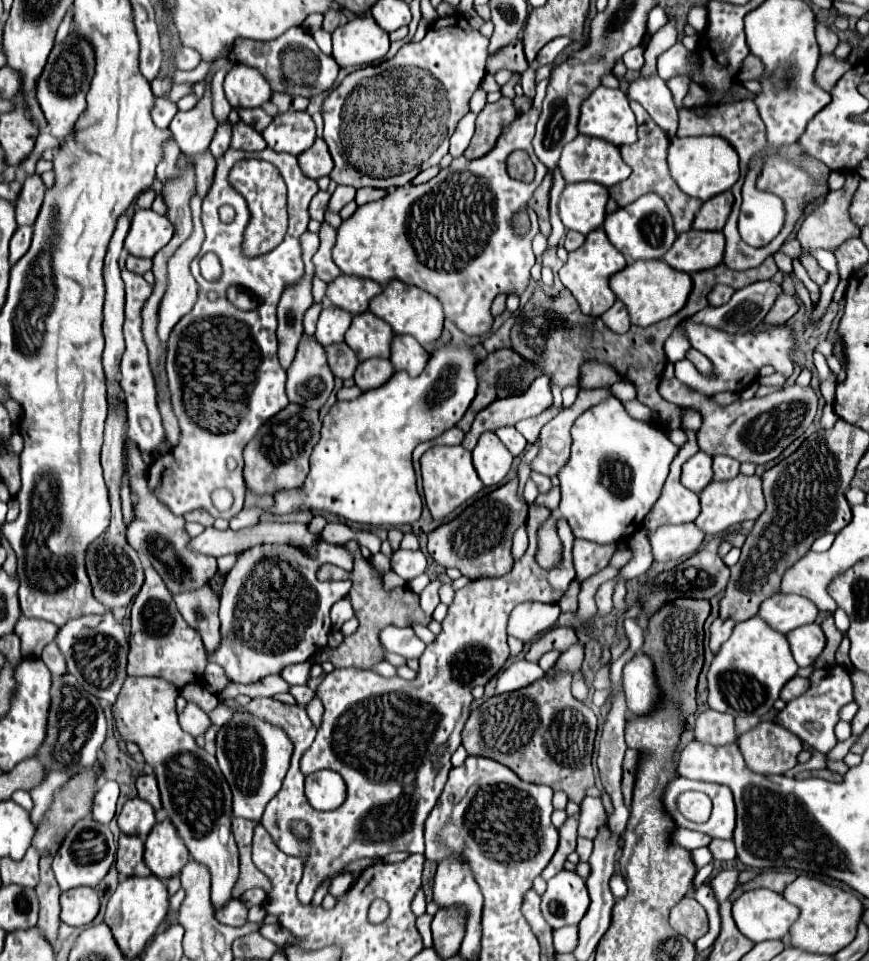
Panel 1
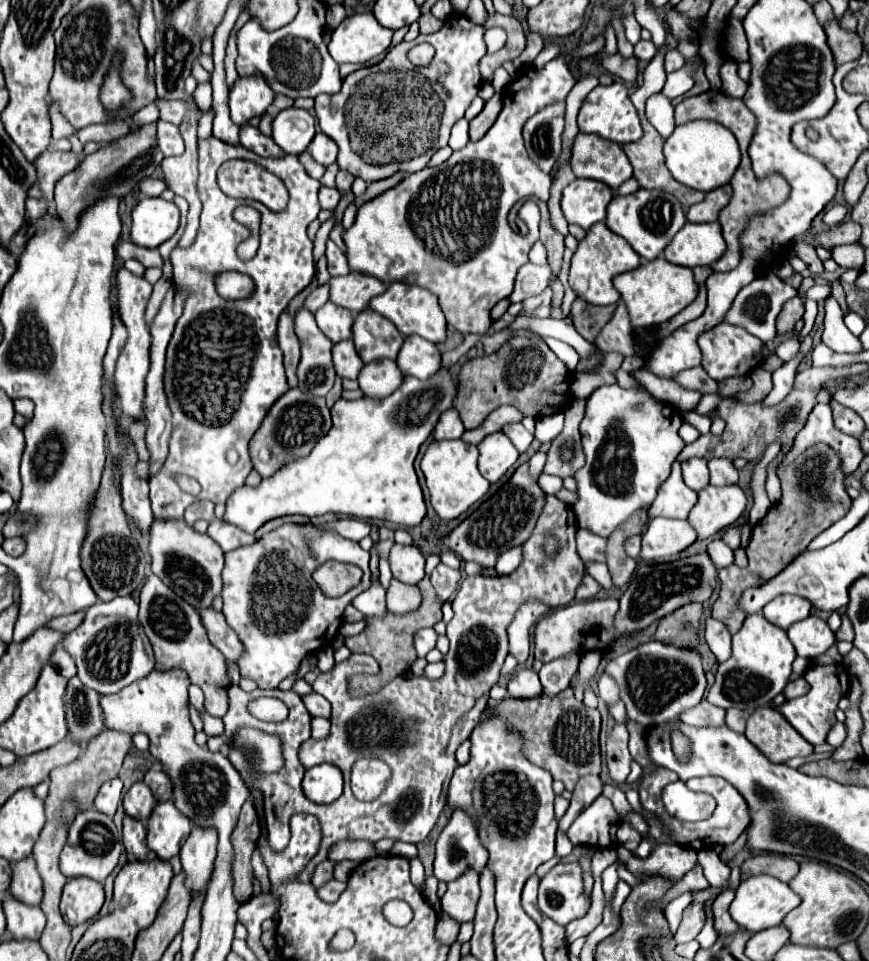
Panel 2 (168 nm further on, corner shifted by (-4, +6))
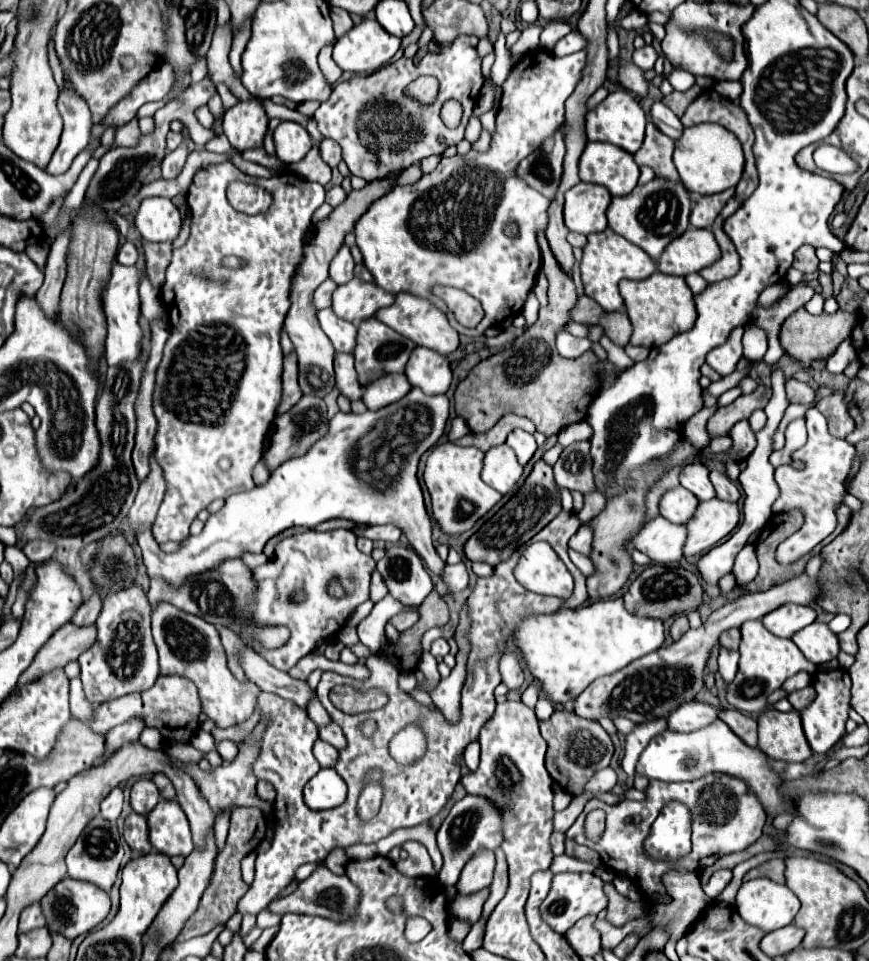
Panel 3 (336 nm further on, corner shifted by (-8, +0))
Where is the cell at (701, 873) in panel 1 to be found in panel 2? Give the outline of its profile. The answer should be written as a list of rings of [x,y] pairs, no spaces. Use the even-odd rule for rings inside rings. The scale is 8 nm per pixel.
[[[689,891],[689,893],[683,893],[683,895],[679,895],[677,899],[673,899],[667,907],[665,907],[665,917],[667,917],[667,921],[669,921],[669,927],[671,927],[671,931],[675,933],[675,929],[679,927],[679,921],[681,921],[681,913],[683,913],[683,909],[691,903],[691,897],[695,895],[695,891]]]

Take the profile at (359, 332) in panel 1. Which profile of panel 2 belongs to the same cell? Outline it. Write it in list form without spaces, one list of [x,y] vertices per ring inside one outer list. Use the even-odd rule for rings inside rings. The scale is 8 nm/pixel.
[[[365,309],[353,323],[353,343],[359,357],[365,363],[371,363],[383,357],[395,359],[403,345],[403,335],[387,317],[381,317],[373,309]]]

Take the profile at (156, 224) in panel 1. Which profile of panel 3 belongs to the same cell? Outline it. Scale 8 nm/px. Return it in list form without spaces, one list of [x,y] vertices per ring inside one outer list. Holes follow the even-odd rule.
[[[149,197],[139,207],[135,227],[145,241],[173,241],[181,231],[181,215],[171,199]]]

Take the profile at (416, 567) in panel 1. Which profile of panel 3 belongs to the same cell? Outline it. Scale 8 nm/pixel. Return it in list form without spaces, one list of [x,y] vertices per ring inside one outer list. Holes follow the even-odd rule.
[[[387,547],[385,557],[377,561],[377,571],[381,573],[389,595],[403,605],[419,607],[433,591],[431,575],[411,547]]]

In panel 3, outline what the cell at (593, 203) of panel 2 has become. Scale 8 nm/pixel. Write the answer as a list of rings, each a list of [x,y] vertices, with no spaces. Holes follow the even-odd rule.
[[[579,183],[565,193],[565,225],[575,233],[597,233],[607,229],[605,209],[611,195],[605,187],[593,183]]]

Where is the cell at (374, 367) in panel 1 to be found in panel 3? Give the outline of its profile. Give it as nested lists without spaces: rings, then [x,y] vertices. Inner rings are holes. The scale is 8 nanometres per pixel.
[[[383,375],[383,379],[377,379],[375,383],[369,383],[363,393],[363,403],[367,409],[377,411],[385,405],[391,405],[405,397],[411,391],[411,385],[405,375]]]

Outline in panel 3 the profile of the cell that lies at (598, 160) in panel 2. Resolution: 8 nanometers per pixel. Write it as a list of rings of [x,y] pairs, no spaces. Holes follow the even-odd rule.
[[[589,141],[581,155],[579,177],[585,183],[607,187],[613,197],[623,197],[635,189],[639,167],[631,153],[619,147],[611,147],[611,143]]]

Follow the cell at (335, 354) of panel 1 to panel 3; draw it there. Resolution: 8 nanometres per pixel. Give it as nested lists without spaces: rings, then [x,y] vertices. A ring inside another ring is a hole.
[[[337,353],[335,355],[335,381],[341,395],[349,401],[357,401],[363,395],[363,387],[357,381],[357,371],[353,367],[353,355]]]

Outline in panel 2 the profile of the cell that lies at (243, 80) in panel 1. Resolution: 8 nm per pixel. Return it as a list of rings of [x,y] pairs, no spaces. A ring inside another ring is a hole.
[[[259,75],[239,77],[231,87],[229,95],[231,119],[237,125],[243,125],[251,117],[263,115],[265,109],[273,103],[273,97],[275,93],[271,87],[267,87],[267,81],[263,81],[263,77]]]

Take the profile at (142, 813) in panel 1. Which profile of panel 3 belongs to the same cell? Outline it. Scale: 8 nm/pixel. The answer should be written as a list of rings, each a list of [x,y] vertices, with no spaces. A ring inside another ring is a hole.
[[[139,779],[131,787],[131,807],[139,815],[147,815],[159,801],[159,791],[151,779]]]

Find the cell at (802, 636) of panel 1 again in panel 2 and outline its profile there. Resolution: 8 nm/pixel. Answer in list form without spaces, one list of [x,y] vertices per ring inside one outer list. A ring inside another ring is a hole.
[[[809,615],[807,619],[793,623],[787,629],[787,633],[797,655],[805,659],[815,659],[823,655],[835,643],[835,633],[823,619],[815,615]]]

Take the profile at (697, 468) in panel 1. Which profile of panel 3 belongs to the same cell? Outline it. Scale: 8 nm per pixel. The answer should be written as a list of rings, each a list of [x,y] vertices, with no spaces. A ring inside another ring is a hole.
[[[691,463],[683,467],[683,473],[679,475],[679,483],[689,489],[699,501],[707,501],[715,497],[715,489],[709,481],[709,469],[703,463]]]

